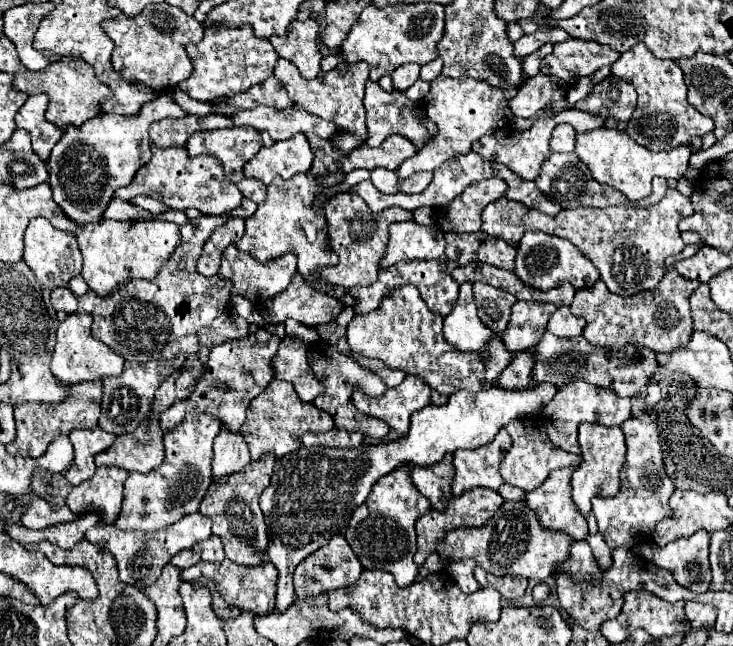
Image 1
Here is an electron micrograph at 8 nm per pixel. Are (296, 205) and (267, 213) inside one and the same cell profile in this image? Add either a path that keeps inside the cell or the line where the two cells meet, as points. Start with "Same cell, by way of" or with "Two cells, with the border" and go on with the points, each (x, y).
Same cell, by way of (282, 209)

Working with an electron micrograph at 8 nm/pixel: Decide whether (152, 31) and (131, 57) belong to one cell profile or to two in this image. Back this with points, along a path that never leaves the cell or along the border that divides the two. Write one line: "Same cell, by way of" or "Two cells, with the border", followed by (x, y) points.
Same cell, by way of (145, 48)

